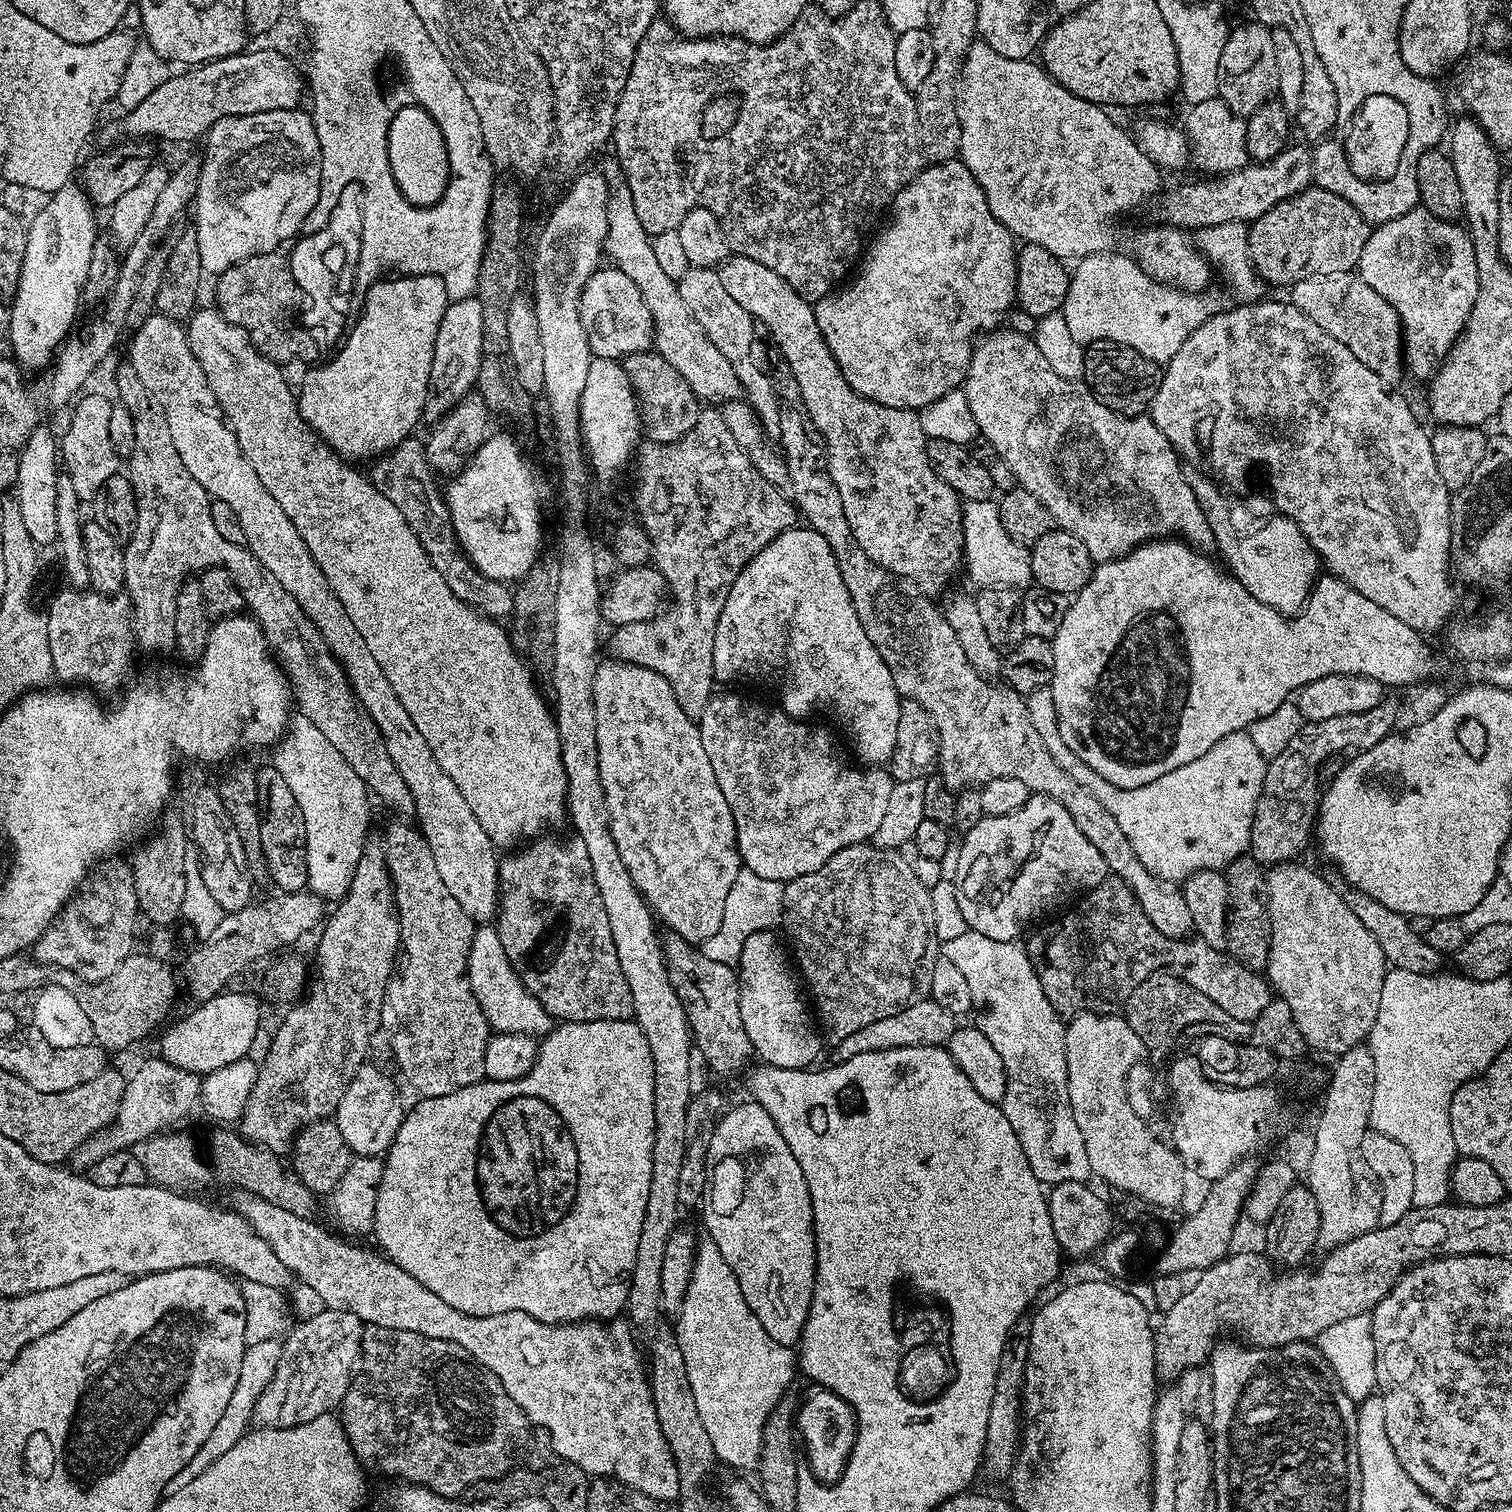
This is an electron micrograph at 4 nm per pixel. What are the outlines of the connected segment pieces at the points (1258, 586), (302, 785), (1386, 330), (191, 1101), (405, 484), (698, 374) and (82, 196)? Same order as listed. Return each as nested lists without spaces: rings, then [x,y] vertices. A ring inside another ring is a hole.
[[[1191,473],[1188,485],[1194,490],[1210,522],[1212,539],[1224,555],[1227,571],[1242,582],[1245,590],[1258,598],[1258,602],[1270,606],[1275,612],[1289,618],[1303,612],[1312,589],[1316,587],[1322,565],[1300,527],[1288,516],[1272,514],[1269,520],[1255,516],[1246,505],[1220,492],[1221,485],[1211,475]]]
[[[293,715],[275,752],[274,767],[280,771],[282,778],[286,778],[286,786],[290,786],[294,798],[298,798],[298,810],[302,810],[302,818],[306,822],[307,887],[325,901],[339,901],[348,892],[369,835],[370,793],[362,778],[354,774],[350,762],[334,750],[326,734],[322,734],[310,718]]]
[[[1343,272],[1337,276],[1306,278],[1302,282],[1291,285],[1291,292],[1290,303],[1298,310],[1302,310],[1302,314],[1306,314],[1306,318],[1318,322],[1318,326],[1322,326],[1322,330],[1326,330],[1326,334],[1330,334],[1330,338],[1338,338],[1338,342],[1342,342],[1342,346],[1346,346],[1350,350],[1350,354],[1354,354],[1354,358],[1358,358],[1358,362],[1362,362],[1362,366],[1370,366],[1370,370],[1374,370],[1374,374],[1378,374],[1378,378],[1383,384],[1396,386],[1400,375],[1402,377],[1405,375],[1404,346],[1398,314],[1382,298],[1382,294],[1378,294],[1378,290],[1370,290],[1370,286],[1366,286],[1366,282],[1359,274]]]
[[[153,1058],[146,1061],[133,1076],[127,1077],[115,1120],[107,1128],[82,1142],[82,1146],[78,1146],[78,1150],[72,1152],[71,1167],[87,1170],[94,1166],[94,1162],[106,1158],[106,1154],[135,1149],[147,1142],[151,1136],[179,1125],[176,1123],[186,1119],[191,1114],[192,1107],[200,1104],[200,1082],[201,1077],[197,1073],[182,1070],[165,1060]]]
[[[409,438],[392,451],[385,452],[372,466],[372,485],[382,490],[382,494],[386,494],[386,498],[390,498],[390,502],[394,502],[398,510],[402,510],[402,516],[415,530],[432,565],[438,570],[438,574],[442,574],[446,586],[450,586],[450,590],[459,600],[466,602],[477,612],[489,618],[504,618],[500,617],[504,615],[507,617],[512,610],[513,593],[507,583],[483,576],[460,547],[445,493],[441,485],[440,488],[436,485],[438,476],[427,460],[425,445],[416,441],[416,438]]]
[[[623,182],[613,183],[610,188],[608,233],[604,235],[604,252],[607,259],[609,256],[612,259],[609,261],[615,267],[620,268],[622,274],[626,274],[626,278],[630,278],[630,282],[634,282],[634,286],[638,286],[642,300],[646,302],[646,310],[650,310],[655,351],[659,352],[662,358],[666,358],[666,361],[670,362],[675,370],[678,370],[678,373],[686,378],[686,382],[693,388],[694,394],[704,402],[716,402],[712,400],[729,402],[741,399],[740,383],[738,376],[734,374],[734,366],[730,366],[730,362],[726,362],[722,350],[718,350],[718,346],[714,346],[714,342],[710,342],[710,338],[704,333],[702,326],[698,326],[690,306],[686,306],[686,302],[682,302],[679,283],[672,280],[670,274],[665,274],[662,271],[662,266],[658,266],[658,258],[654,258],[652,240],[648,232],[642,230],[642,222],[638,222],[638,214],[634,214],[634,202],[630,198],[630,190]]]
[[[74,182],[64,184],[51,193],[45,207],[28,224],[26,257],[19,278],[18,290],[10,302],[10,344],[13,357],[23,369],[47,369],[55,359],[60,345],[71,335],[79,304],[82,304],[86,273],[90,266],[90,256],[98,235],[95,207],[87,192]]]

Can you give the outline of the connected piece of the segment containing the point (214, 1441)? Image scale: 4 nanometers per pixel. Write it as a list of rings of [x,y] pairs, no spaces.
[[[277,1338],[252,1343],[245,1347],[241,1369],[238,1372],[237,1385],[234,1386],[234,1391],[230,1396],[229,1405],[226,1406],[223,1417],[218,1420],[213,1433],[206,1438],[201,1449],[182,1466],[181,1470],[178,1470],[177,1474],[174,1474],[173,1478],[170,1478],[169,1482],[166,1482],[166,1486],[163,1487],[164,1496],[175,1494],[182,1490],[187,1483],[194,1482],[195,1478],[198,1478],[206,1470],[206,1467],[210,1466],[210,1463],[216,1462],[218,1458],[226,1454],[227,1450],[230,1450],[234,1442],[244,1436],[251,1425],[254,1406],[262,1392],[267,1388],[270,1380],[272,1380],[274,1372],[276,1372],[281,1350],[282,1342]]]

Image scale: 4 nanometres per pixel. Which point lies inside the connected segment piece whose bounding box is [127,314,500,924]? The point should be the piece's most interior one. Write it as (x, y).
(465, 855)

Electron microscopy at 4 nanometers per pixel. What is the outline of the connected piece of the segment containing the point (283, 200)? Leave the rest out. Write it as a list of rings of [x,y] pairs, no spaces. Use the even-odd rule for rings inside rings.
[[[266,110],[262,114],[224,116],[206,134],[208,149],[202,155],[200,181],[194,201],[201,266],[205,273],[219,274],[230,270],[240,260],[275,252],[303,229],[310,210],[320,197],[322,154],[314,122],[307,111]]]

